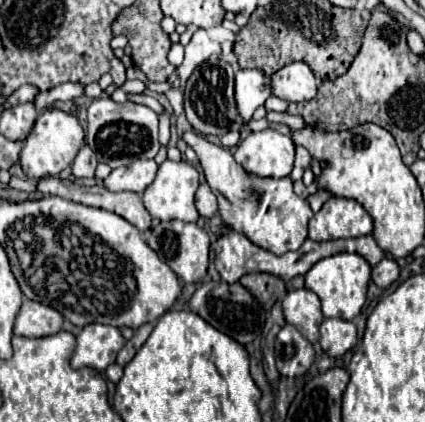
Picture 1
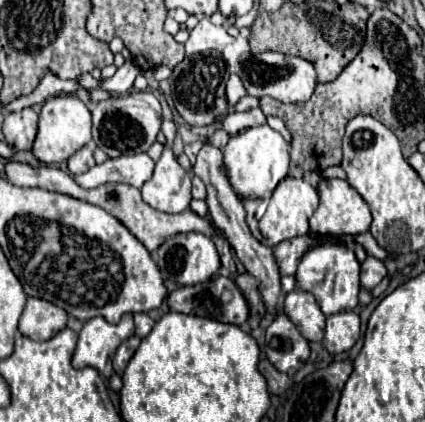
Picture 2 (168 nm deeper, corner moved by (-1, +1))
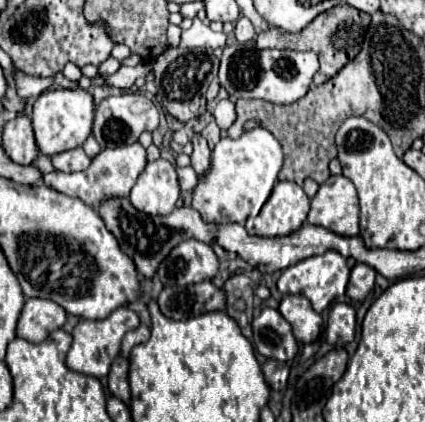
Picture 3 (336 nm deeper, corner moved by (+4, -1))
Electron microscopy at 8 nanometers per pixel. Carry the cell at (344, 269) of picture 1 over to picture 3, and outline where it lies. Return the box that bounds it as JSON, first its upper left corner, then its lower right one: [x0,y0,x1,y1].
[277,251,349,313]

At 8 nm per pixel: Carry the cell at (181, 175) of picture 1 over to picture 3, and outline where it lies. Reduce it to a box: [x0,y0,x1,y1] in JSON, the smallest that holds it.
[129,159,177,215]

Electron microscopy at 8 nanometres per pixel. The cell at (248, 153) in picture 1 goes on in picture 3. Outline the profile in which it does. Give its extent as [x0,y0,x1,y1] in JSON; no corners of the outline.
[191,127,283,223]

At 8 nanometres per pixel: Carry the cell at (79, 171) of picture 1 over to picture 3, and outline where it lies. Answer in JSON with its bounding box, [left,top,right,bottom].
[51,147,91,173]

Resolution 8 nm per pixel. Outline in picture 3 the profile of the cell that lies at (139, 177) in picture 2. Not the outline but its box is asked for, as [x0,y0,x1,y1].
[43,143,147,209]

